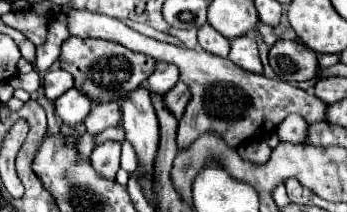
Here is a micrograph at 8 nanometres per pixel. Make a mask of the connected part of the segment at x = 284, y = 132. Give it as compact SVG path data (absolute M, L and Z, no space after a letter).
M289 114L277 128L277 136L285 142L303 144L307 140L307 122L299 114Z

